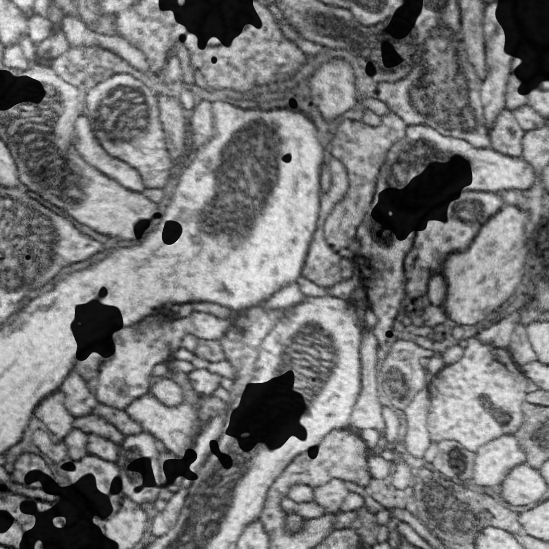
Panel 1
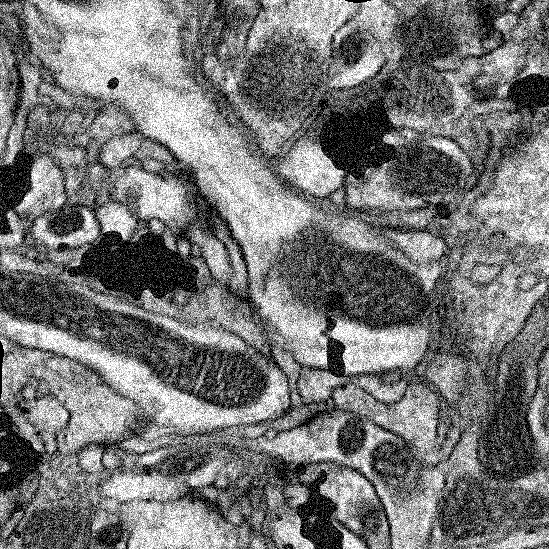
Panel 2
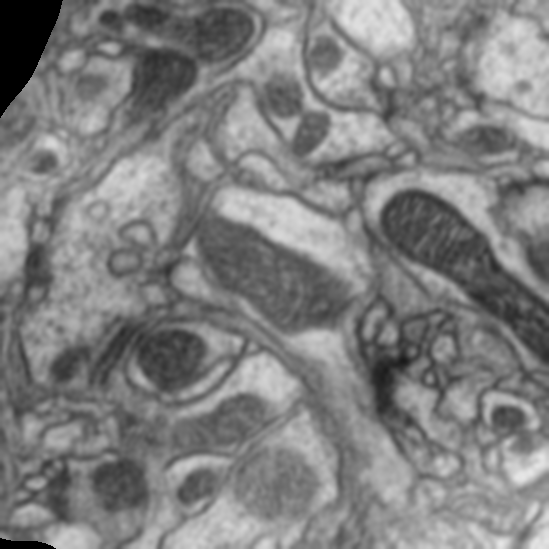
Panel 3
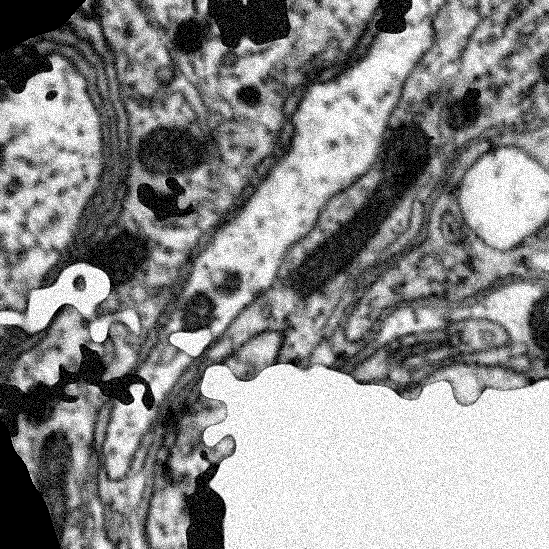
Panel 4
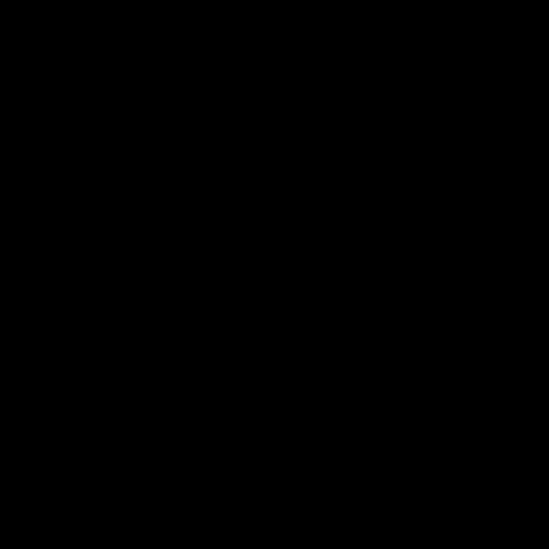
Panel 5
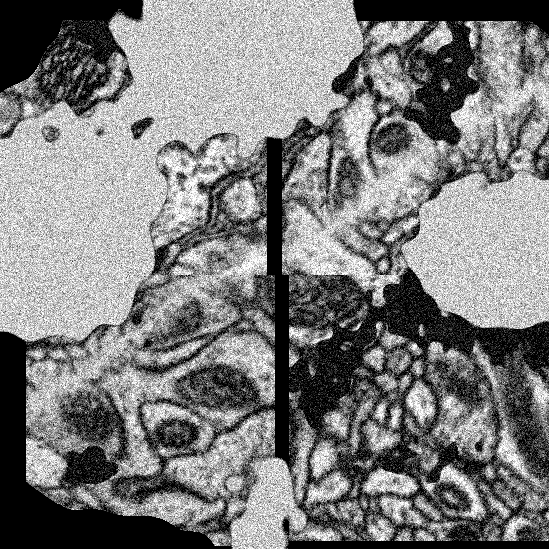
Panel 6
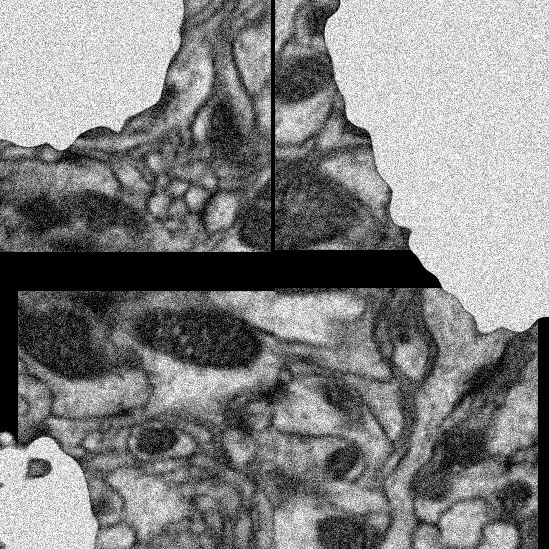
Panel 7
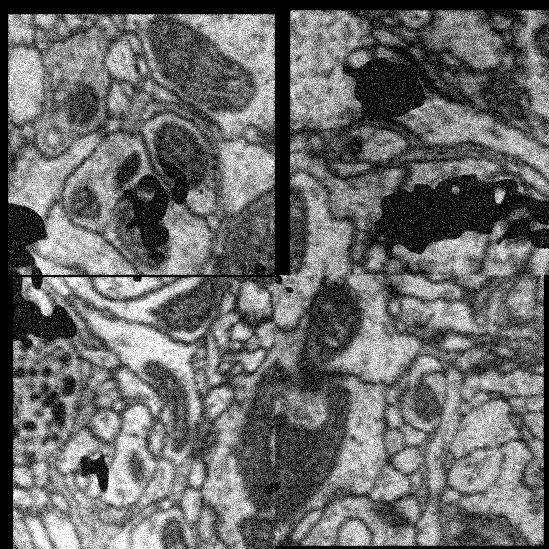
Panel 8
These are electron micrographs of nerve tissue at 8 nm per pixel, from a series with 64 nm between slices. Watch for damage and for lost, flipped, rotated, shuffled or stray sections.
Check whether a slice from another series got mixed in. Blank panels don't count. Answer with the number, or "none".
4

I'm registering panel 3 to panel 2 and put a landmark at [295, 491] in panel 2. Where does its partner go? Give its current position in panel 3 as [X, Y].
[385, 84]

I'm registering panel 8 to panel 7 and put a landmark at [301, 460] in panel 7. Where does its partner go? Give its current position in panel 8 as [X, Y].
[506, 273]

